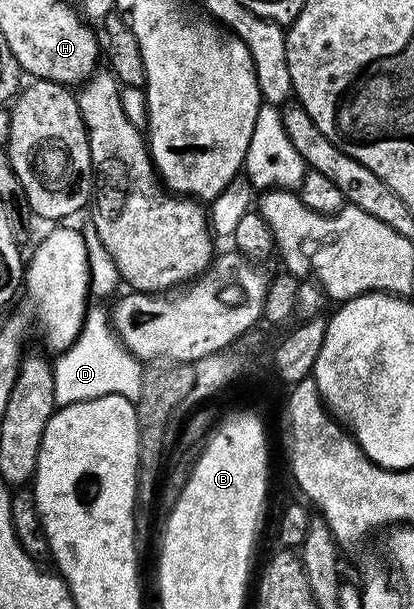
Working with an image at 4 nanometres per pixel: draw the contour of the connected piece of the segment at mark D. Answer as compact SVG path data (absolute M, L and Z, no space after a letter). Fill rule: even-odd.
M96 306L89 307L78 338L64 352L55 357L52 366L54 398L56 404L77 404L90 398L102 398L110 394L124 396L133 402L139 401L144 368L141 361L124 348L120 337L113 331L109 313Z

